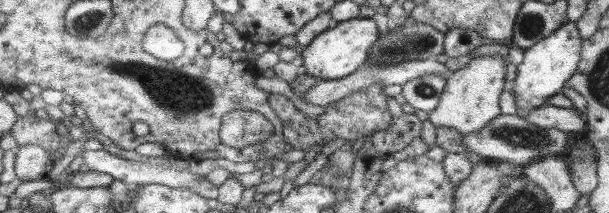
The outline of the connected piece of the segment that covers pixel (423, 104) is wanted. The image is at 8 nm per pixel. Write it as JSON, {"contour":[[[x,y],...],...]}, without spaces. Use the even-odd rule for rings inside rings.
{"contour":[[[425,74],[403,84],[401,94],[415,110],[430,114],[438,107],[448,79],[446,75]]]}

